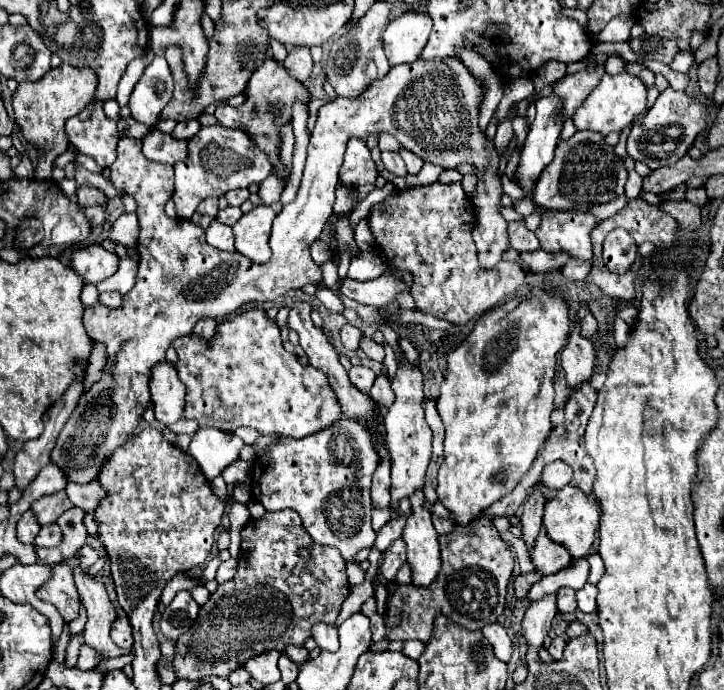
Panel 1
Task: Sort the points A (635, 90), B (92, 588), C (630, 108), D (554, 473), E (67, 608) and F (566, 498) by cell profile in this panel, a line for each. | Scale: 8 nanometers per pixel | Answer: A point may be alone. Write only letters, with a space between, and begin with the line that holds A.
A C
B
D
E
F

